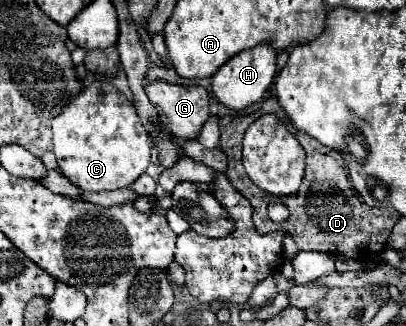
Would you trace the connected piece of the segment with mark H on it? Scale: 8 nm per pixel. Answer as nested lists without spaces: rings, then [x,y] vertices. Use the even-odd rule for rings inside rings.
[[[258,44],[250,50],[244,50],[232,56],[214,76],[212,76],[212,92],[214,96],[232,110],[242,110],[254,102],[258,102],[266,90],[270,88],[276,76],[276,52],[272,44]]]

